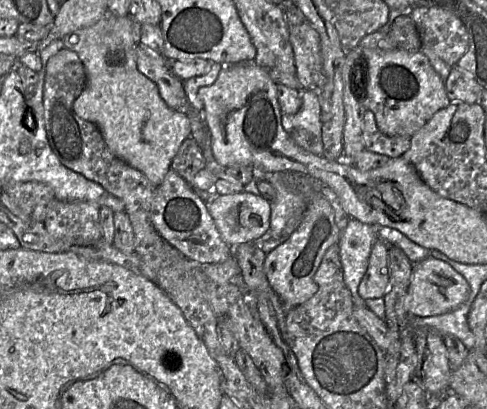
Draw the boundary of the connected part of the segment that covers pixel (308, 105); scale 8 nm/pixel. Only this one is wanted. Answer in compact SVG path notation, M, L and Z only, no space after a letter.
M308 89L302 91L302 106L293 115L282 114L281 123L284 130L291 134L297 128L302 128L315 137L315 143L310 147L310 152L317 156L323 155L321 108L318 90Z

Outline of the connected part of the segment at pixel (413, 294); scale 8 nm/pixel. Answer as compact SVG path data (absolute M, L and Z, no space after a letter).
M428 256L414 264L412 277L405 298L405 310L411 317L437 316L453 311L469 297L470 285L466 279L448 263Z

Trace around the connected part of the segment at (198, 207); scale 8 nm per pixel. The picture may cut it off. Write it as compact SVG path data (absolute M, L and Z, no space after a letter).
M169 169L158 186L150 209L157 232L189 260L203 264L220 264L231 257L230 247L222 240L208 212L207 203L173 169Z

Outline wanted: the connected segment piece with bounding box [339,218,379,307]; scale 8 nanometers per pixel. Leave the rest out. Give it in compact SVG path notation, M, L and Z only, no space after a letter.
M350 218L340 235L339 258L344 282L357 307L366 307L365 300L358 293L358 287L367 270L372 246L379 238L377 232L372 225Z

